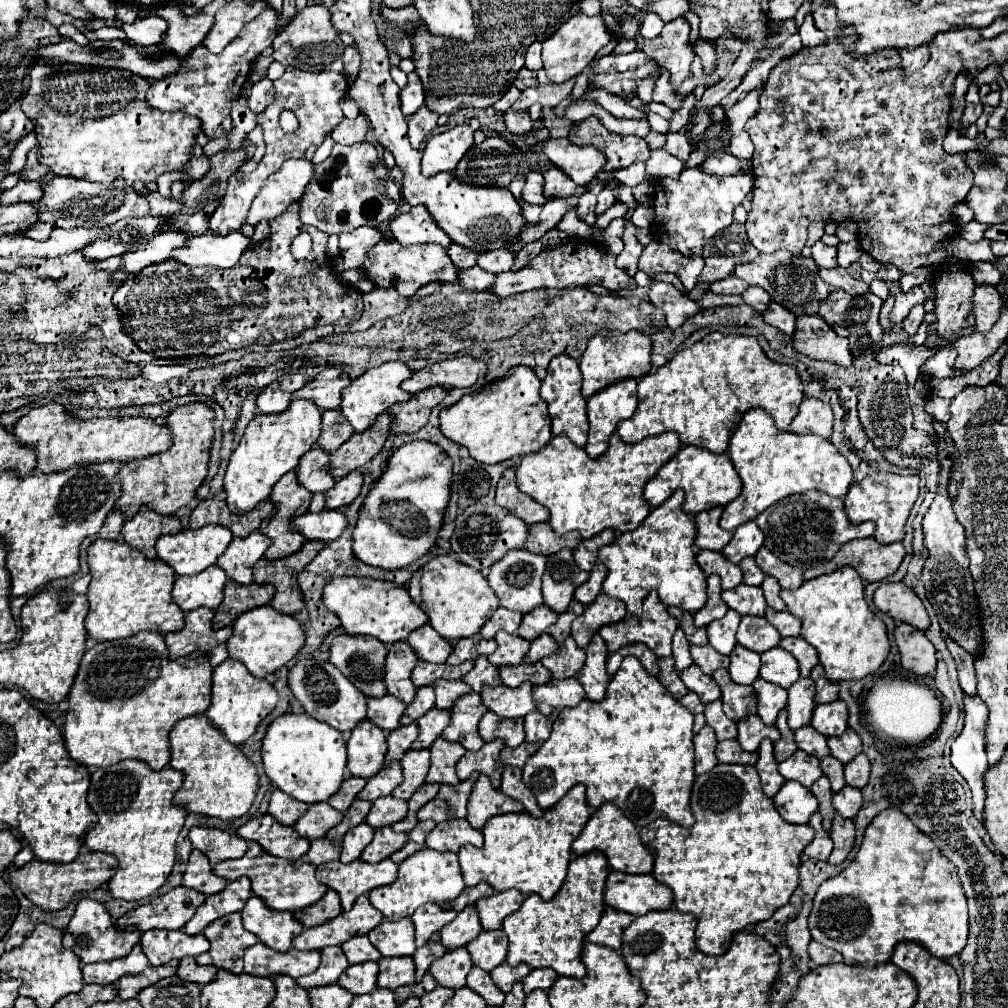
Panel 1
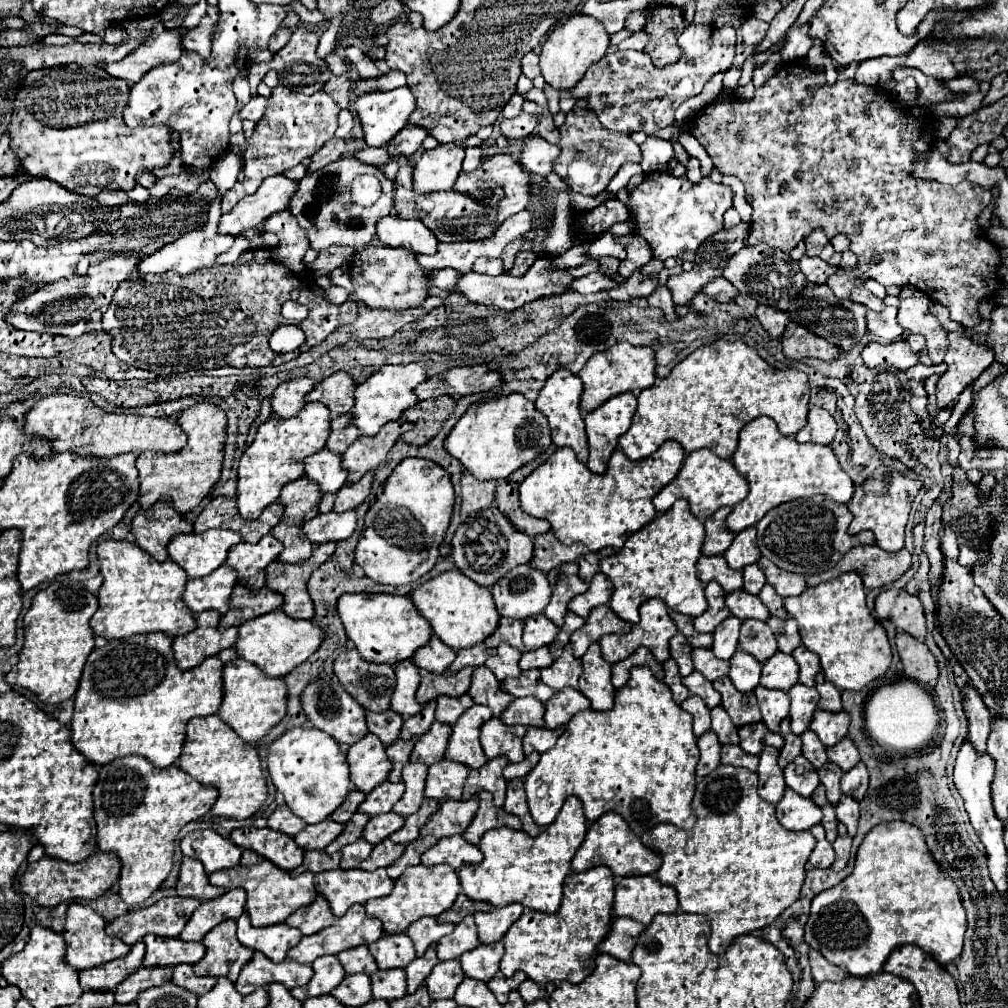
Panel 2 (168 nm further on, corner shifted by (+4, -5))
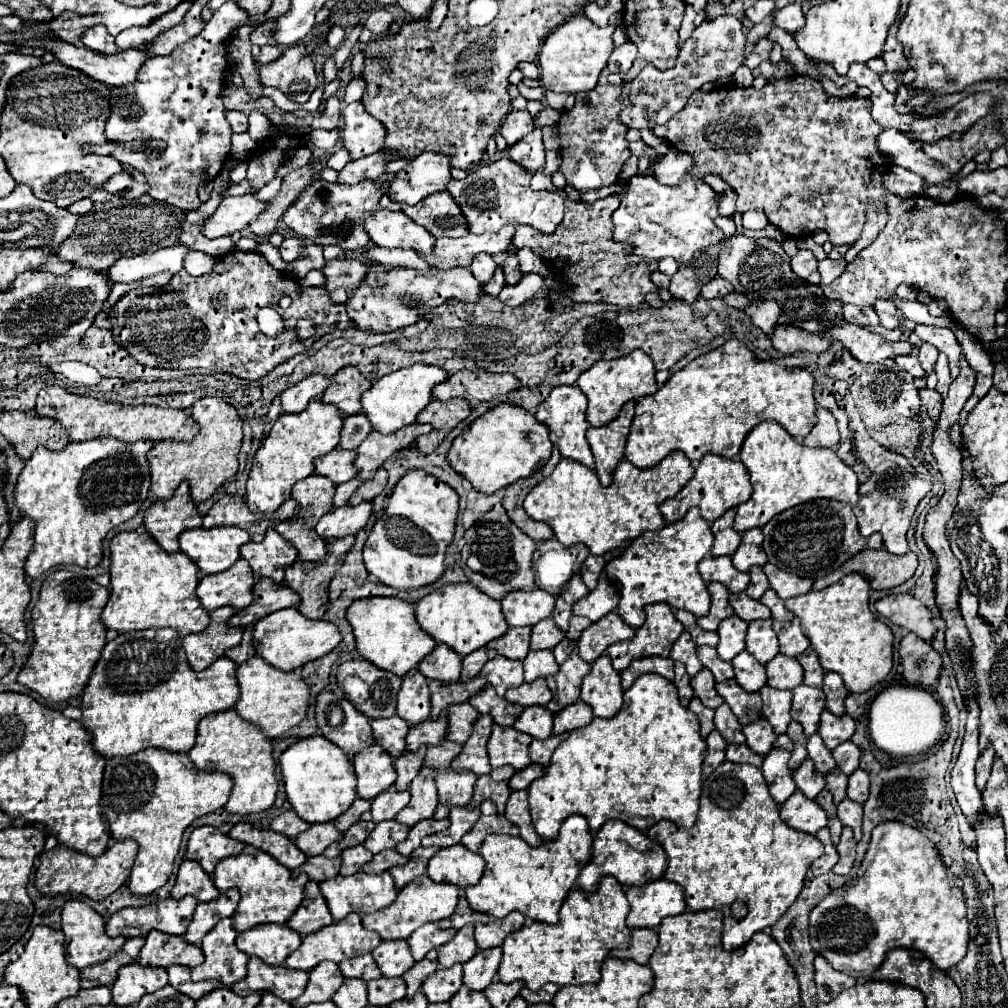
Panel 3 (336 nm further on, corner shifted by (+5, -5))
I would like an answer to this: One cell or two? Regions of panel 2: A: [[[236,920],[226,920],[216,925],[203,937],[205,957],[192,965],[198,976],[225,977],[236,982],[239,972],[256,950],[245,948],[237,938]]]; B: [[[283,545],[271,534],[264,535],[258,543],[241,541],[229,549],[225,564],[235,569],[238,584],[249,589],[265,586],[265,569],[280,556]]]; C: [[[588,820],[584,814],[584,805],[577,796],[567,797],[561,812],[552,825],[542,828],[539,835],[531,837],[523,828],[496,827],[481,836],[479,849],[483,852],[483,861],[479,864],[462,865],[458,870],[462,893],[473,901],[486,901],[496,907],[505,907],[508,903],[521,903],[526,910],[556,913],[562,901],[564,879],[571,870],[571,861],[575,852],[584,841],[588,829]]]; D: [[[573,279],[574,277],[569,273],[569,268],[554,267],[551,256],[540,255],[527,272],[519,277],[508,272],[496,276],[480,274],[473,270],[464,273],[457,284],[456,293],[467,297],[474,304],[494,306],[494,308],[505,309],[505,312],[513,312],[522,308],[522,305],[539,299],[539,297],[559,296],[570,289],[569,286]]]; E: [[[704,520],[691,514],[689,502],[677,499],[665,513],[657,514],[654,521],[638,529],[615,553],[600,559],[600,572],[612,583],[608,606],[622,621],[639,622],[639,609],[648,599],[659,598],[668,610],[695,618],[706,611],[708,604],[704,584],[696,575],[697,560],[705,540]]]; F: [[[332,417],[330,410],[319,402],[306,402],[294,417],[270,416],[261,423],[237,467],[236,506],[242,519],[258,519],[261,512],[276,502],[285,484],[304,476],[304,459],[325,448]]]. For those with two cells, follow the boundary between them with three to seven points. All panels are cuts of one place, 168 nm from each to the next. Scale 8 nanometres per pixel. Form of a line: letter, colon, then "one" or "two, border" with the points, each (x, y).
A: one
B: one
C: one
D: one
E: one
F: one

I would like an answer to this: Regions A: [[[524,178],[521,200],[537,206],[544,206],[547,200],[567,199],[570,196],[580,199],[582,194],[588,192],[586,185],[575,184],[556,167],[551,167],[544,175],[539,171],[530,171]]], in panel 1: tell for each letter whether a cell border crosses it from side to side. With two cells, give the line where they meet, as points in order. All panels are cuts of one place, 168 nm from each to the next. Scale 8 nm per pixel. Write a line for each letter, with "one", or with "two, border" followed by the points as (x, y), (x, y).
A: two, border (543, 175), (541, 195), (546, 200)

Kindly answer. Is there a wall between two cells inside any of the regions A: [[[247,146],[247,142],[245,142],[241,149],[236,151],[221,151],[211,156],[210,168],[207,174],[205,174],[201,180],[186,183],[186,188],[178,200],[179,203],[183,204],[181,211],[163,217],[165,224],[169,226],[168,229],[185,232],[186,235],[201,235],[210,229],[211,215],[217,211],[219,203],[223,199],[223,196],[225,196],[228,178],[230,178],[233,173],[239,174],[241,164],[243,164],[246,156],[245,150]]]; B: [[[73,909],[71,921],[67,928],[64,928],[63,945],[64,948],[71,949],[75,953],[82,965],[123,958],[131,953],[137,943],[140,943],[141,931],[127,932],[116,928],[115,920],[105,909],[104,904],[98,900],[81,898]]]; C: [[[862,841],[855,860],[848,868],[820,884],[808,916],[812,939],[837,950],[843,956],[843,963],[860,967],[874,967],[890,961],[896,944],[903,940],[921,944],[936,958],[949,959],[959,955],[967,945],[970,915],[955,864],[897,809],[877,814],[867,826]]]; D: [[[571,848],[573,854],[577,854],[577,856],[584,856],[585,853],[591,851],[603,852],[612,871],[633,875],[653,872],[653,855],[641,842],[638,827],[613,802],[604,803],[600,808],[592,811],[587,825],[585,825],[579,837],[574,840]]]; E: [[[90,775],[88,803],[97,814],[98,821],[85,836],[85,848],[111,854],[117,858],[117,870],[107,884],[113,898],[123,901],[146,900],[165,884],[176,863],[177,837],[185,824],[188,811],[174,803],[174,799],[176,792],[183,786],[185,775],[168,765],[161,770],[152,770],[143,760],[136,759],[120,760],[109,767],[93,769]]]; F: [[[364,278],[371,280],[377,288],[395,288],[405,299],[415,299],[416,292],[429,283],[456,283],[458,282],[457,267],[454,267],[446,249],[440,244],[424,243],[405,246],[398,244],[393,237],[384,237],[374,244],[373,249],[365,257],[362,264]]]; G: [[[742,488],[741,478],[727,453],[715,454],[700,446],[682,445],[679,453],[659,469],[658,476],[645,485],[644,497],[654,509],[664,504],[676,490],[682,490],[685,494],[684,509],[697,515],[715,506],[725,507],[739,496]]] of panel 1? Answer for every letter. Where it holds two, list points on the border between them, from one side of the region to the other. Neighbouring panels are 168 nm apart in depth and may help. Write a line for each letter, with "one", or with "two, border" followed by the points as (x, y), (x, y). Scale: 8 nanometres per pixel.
A: one
B: one
C: one
D: one
E: one
F: one
G: one

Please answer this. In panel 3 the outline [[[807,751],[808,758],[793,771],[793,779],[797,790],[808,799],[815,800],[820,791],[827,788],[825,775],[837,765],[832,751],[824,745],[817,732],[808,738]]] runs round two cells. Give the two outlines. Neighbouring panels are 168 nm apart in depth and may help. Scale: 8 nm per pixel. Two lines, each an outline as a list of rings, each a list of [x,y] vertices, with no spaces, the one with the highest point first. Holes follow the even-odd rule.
[[[817,732],[808,738],[807,751],[808,758],[812,759],[816,770],[823,773],[824,776],[830,773],[832,768],[837,767],[832,751],[824,745]]]
[[[807,758],[802,765],[793,771],[793,779],[796,782],[797,790],[804,793],[808,799],[815,800],[820,791],[827,788],[825,776],[816,770],[812,759]]]

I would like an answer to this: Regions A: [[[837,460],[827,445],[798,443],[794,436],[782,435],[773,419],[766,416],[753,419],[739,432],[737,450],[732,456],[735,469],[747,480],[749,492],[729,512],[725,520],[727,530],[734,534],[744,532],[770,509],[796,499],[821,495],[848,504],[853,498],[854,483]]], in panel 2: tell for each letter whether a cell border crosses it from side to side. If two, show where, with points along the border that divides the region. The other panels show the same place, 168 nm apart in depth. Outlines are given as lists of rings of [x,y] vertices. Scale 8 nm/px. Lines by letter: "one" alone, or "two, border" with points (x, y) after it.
A: one

